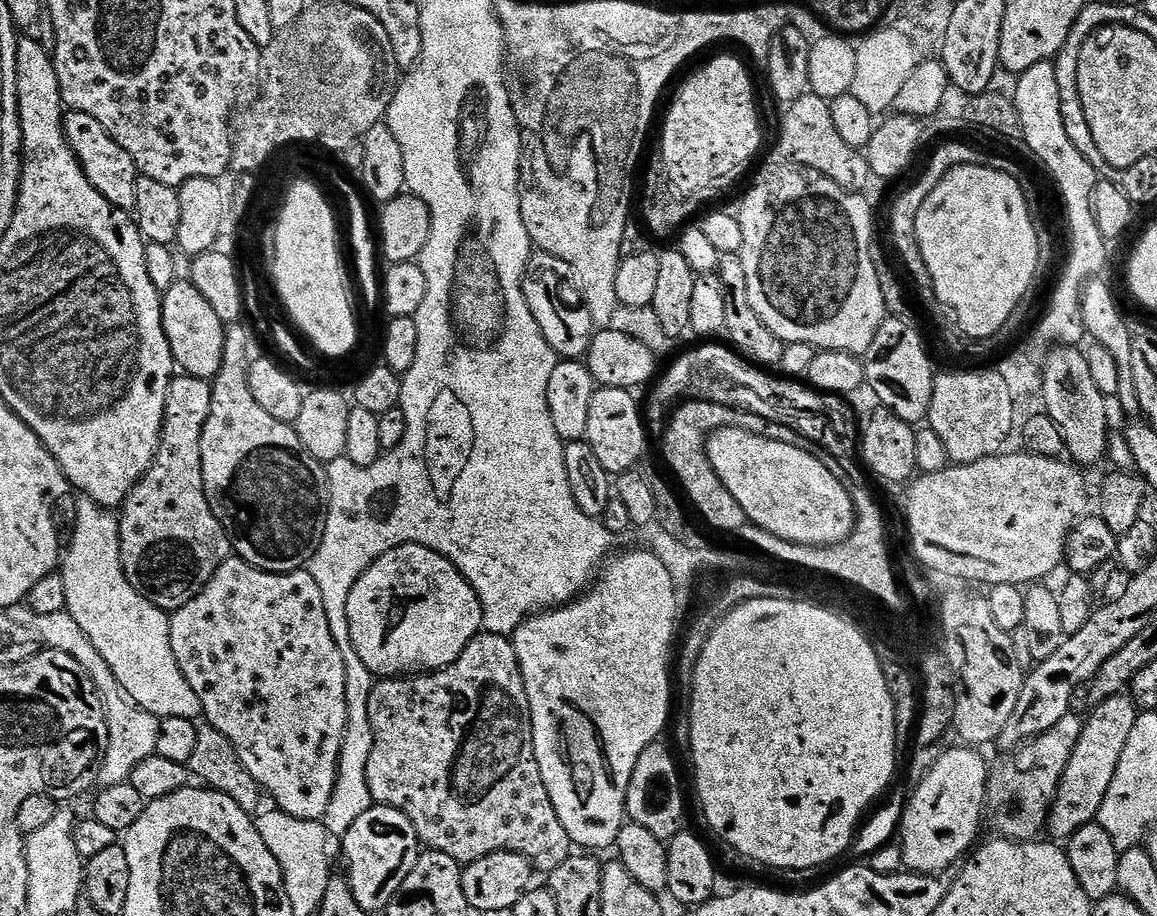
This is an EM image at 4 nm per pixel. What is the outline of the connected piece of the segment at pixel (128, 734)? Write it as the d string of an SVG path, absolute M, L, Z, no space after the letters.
M17 606L7 609L6 616L9 616L20 628L33 628L36 631L33 632L35 639L39 640L45 649L70 654L70 658L74 658L74 662L78 662L78 666L82 666L82 670L86 670L86 674L90 674L90 682L94 682L98 694L104 699L104 713L108 727L108 745L100 767L99 787L109 788L129 783L134 766L138 766L138 762L146 762L146 758L156 755L158 726L161 717L150 714L150 710L142 710L142 706L138 706L138 702L134 702L134 698L130 698L126 694L126 690L122 690L122 682L118 682L118 678L114 678L114 670L110 670L106 658L102 658L102 654L98 654L94 642L90 642L90 638L86 638L82 626L78 626L78 622L74 622L74 618L67 610L39 616L27 606Z

